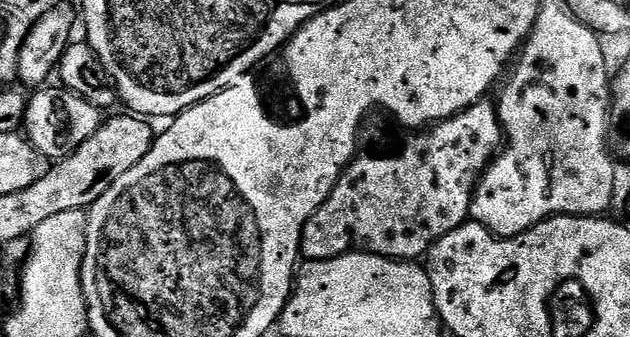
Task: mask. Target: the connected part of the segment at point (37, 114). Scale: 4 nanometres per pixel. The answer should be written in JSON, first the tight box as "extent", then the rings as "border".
{"extent":[22,86,102,161],"border":[[[45,86],[37,90],[36,95],[27,100],[22,120],[22,131],[28,142],[38,149],[38,153],[49,161],[65,159],[70,153],[74,153],[94,133],[102,122],[101,108],[90,105],[82,97],[78,97],[72,91],[63,86]]]}

